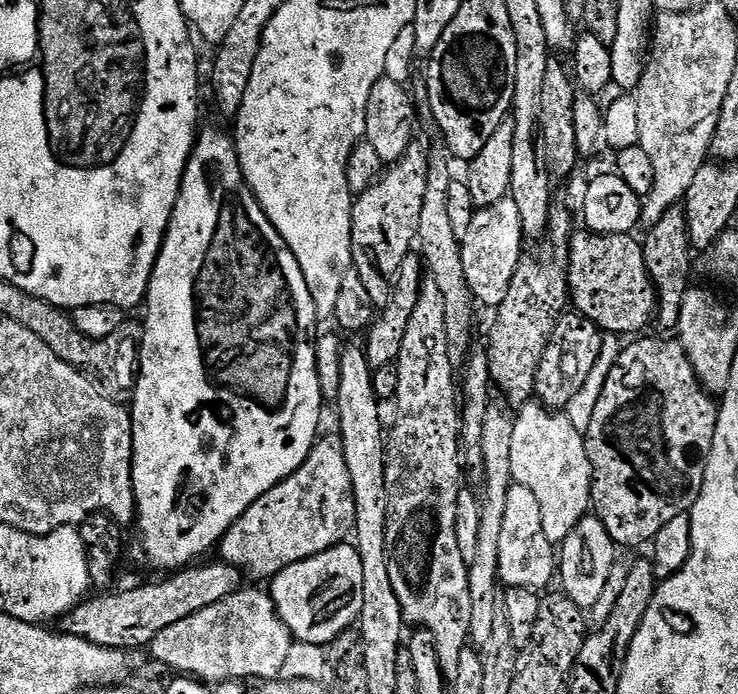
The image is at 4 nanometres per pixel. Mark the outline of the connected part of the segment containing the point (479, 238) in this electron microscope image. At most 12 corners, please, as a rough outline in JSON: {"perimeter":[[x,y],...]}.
{"perimeter":[[518,206],[477,209],[461,240],[473,297],[496,309],[524,253]]}

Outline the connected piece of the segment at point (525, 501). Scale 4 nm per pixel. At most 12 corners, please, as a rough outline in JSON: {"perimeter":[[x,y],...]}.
{"perimeter":[[514,484],[499,550],[505,587],[545,589],[558,570],[538,498]]}

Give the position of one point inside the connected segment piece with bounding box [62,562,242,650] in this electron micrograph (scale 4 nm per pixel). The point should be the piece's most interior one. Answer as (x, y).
(132, 619)

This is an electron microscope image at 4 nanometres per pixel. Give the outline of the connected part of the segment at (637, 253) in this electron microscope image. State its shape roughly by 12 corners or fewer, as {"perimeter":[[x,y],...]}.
{"perimeter":[[576,230],[571,307],[608,334],[643,333],[656,288],[643,243]]}

